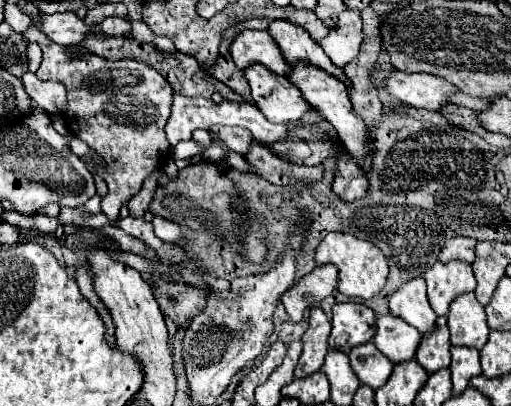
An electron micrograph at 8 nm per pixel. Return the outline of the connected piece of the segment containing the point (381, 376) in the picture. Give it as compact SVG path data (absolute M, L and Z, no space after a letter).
M371 342L355 346L349 352L349 362L359 382L371 386L373 390L381 388L393 370L393 364L377 348L373 348Z

